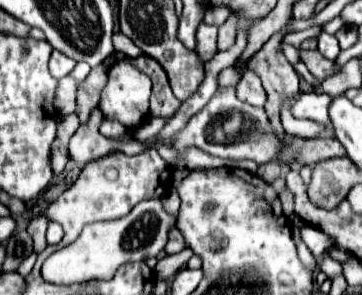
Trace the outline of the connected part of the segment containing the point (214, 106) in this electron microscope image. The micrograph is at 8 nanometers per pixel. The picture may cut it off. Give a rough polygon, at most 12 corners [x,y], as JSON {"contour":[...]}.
{"contour":[[221,88],[171,140],[217,158],[315,166],[345,156],[331,132],[273,134],[265,108]]}

